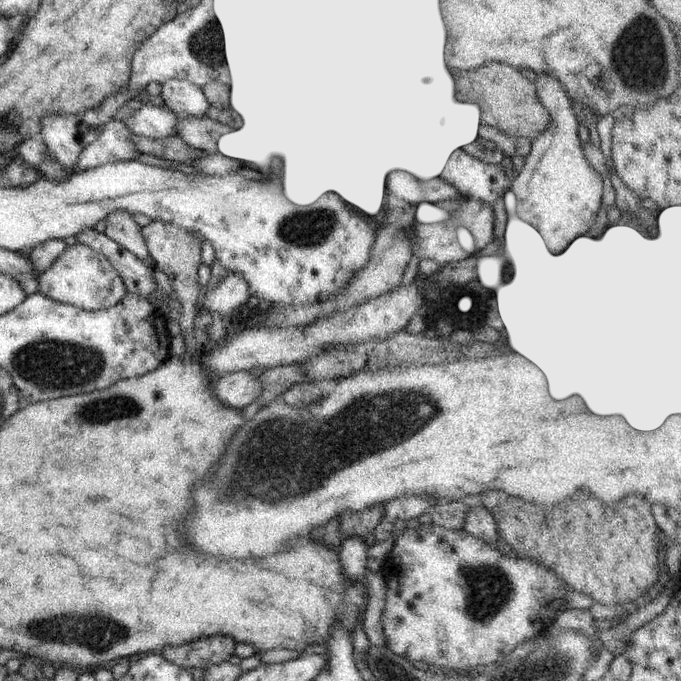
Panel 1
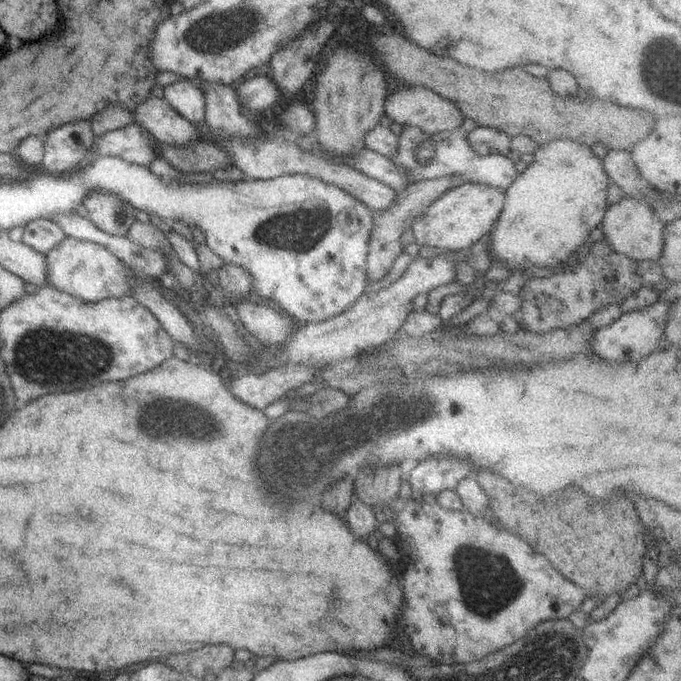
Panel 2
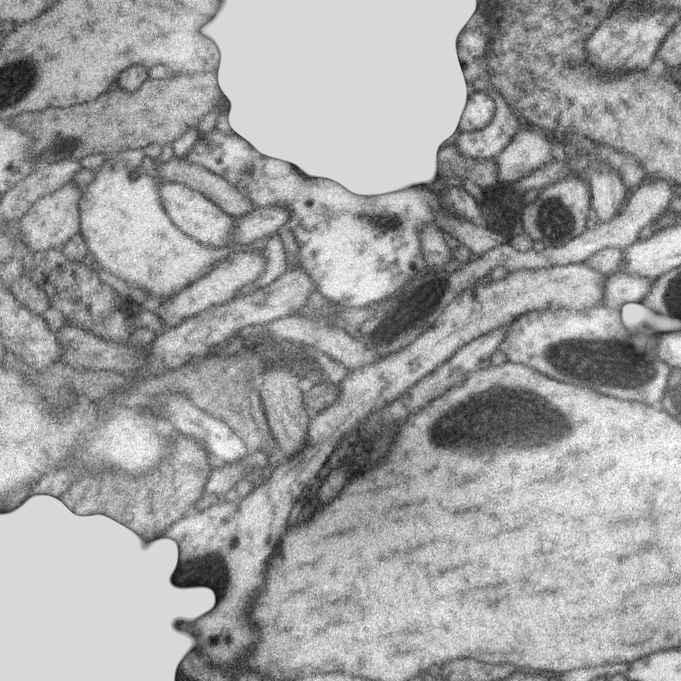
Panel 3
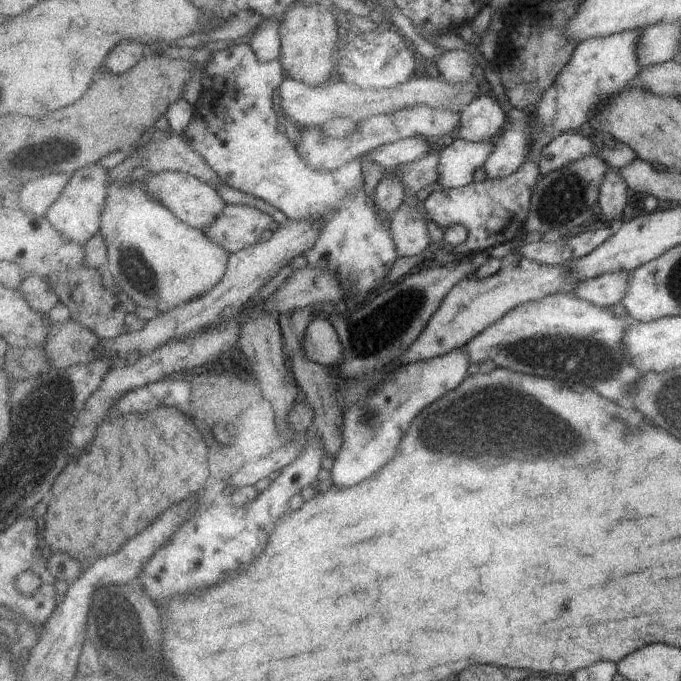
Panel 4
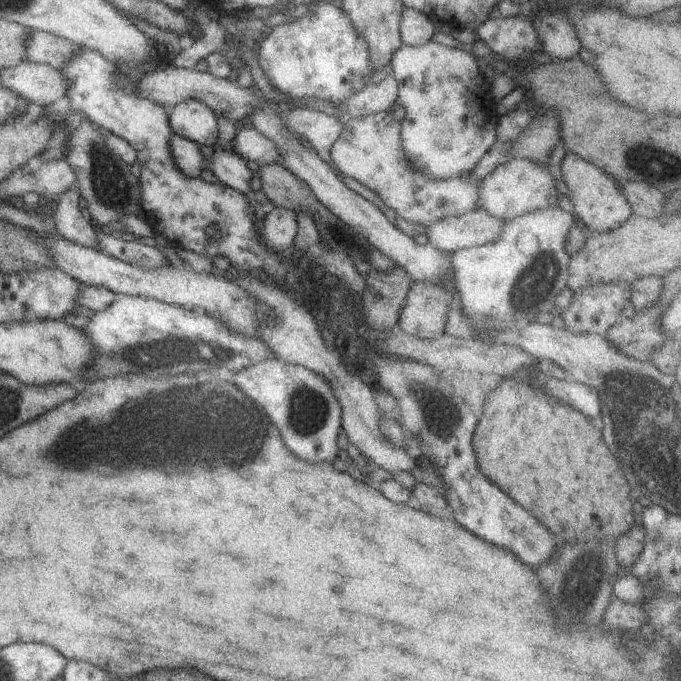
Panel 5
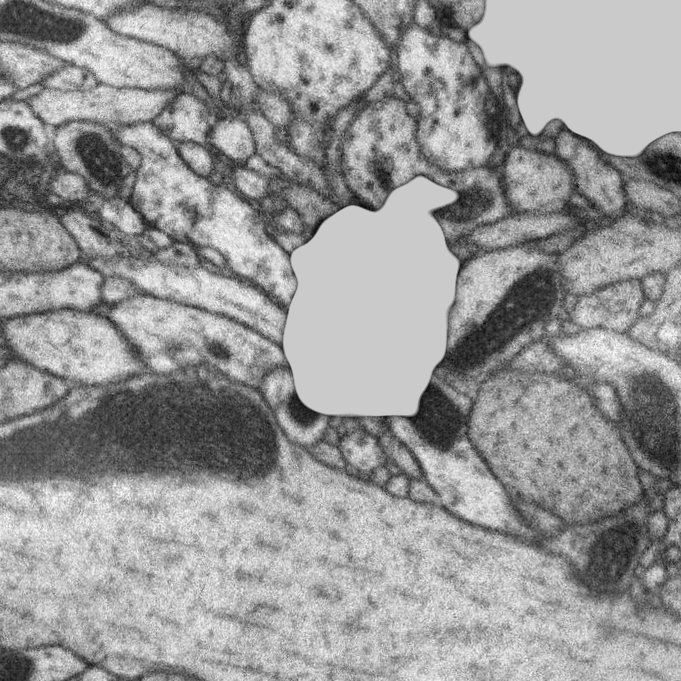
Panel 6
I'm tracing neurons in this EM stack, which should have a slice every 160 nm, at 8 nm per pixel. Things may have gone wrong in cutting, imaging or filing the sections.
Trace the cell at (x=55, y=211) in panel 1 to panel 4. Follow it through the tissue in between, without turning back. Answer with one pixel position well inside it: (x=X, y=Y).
(x=234, y=129)

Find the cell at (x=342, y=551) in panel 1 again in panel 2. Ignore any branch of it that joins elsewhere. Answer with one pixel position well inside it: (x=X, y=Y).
(x=359, y=516)

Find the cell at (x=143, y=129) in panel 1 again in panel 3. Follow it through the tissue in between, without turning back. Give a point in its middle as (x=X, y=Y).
(x=484, y=145)

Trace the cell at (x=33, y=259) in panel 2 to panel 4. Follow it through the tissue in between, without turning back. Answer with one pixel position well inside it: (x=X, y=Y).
(x=611, y=288)

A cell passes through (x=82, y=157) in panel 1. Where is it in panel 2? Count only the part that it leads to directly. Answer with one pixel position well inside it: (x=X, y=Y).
(x=134, y=145)

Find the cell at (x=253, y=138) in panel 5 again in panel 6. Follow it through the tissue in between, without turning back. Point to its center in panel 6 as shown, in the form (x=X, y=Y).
(x=232, y=138)

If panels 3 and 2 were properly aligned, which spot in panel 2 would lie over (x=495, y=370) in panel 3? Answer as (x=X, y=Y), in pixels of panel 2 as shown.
(x=191, y=375)

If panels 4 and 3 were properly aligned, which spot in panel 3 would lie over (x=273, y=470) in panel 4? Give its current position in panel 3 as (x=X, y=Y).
(x=274, y=460)

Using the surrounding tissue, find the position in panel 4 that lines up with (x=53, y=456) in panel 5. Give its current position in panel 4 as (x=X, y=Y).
(x=627, y=456)

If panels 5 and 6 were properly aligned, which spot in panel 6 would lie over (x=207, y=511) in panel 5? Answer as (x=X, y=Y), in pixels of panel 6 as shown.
(x=209, y=510)

